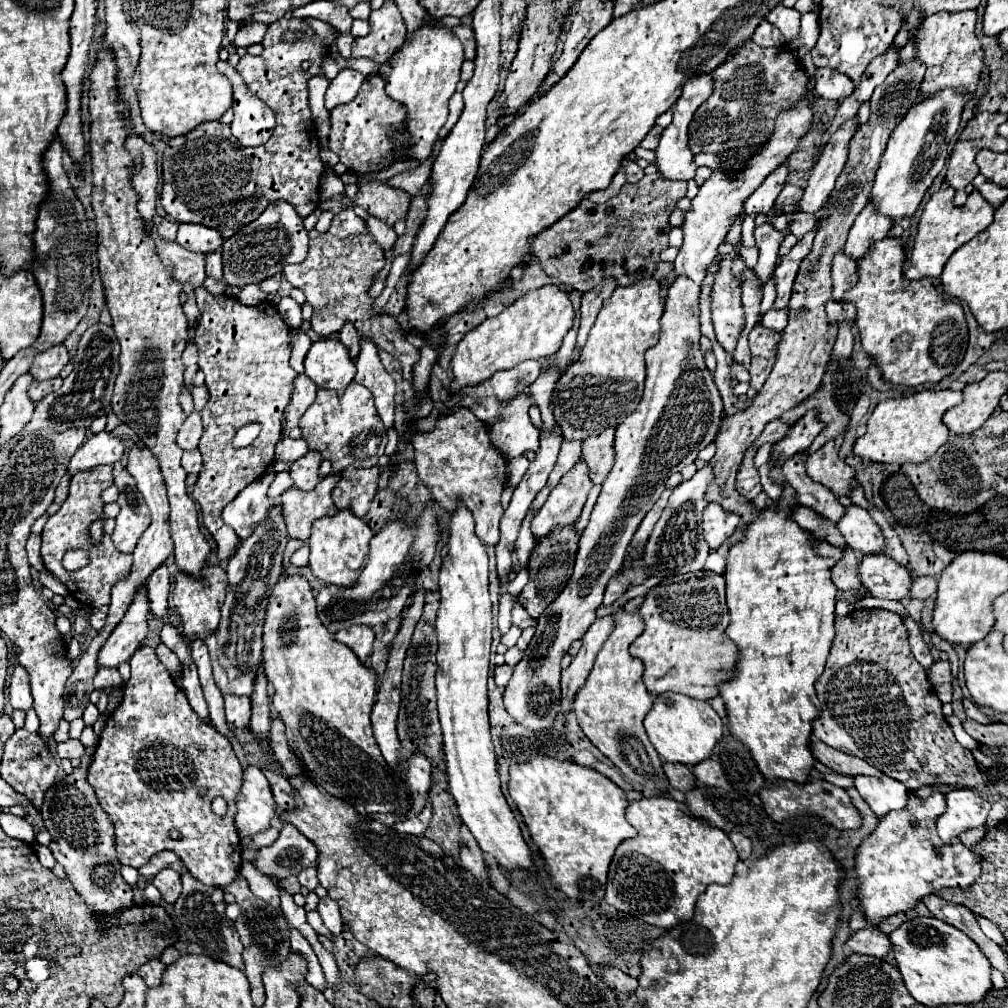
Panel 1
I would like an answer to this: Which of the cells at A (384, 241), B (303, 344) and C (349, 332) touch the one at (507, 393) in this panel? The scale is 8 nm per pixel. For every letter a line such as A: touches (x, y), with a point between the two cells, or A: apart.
A: apart
B: apart
C: apart

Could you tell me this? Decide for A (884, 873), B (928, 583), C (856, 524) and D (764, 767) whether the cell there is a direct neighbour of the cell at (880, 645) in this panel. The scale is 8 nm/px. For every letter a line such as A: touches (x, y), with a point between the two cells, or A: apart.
A: touches (923, 785)
B: apart
C: apart
D: touches (818, 678)

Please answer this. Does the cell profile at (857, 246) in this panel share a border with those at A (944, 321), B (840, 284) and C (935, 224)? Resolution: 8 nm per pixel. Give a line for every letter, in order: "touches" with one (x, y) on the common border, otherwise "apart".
A: touches (872, 246)
B: touches (849, 257)
C: apart

